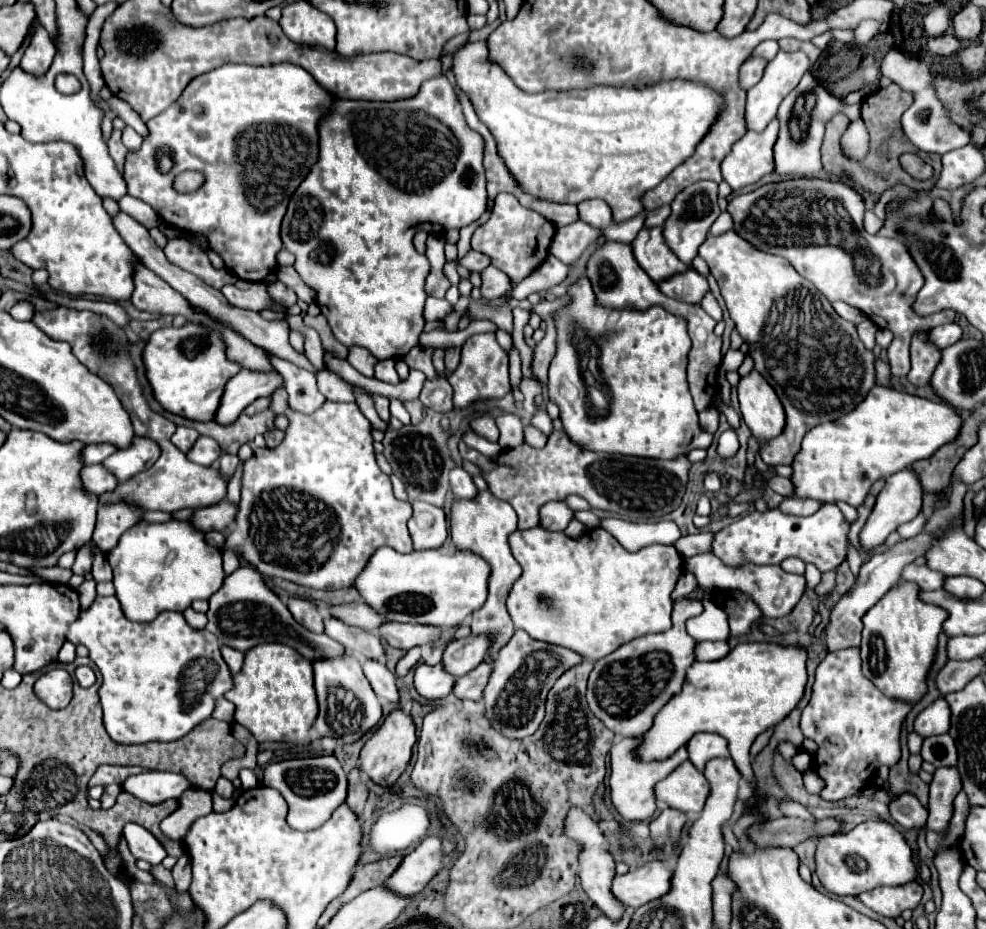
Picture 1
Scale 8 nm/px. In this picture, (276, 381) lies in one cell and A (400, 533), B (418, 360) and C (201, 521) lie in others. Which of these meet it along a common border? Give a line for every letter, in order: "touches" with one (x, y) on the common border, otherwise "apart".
A: touches (275, 390)
B: apart
C: apart

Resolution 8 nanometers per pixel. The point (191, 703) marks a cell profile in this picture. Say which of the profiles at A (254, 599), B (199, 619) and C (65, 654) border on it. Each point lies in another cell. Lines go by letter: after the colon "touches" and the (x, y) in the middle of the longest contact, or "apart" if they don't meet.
A: touches (213, 634)
B: touches (189, 624)
C: touches (71, 642)

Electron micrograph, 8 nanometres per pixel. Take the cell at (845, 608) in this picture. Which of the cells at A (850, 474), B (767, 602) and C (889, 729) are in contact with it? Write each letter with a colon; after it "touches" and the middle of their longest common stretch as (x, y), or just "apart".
A: apart
B: apart
C: touches (843, 648)

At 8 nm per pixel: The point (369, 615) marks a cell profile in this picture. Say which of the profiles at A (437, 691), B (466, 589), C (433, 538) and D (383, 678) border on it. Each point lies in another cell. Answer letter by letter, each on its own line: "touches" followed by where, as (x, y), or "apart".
A: apart
B: touches (374, 609)
C: apart
D: apart

